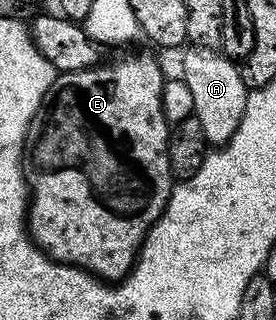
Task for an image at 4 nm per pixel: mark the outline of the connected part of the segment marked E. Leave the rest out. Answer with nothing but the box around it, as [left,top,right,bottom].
[23,55,173,281]

